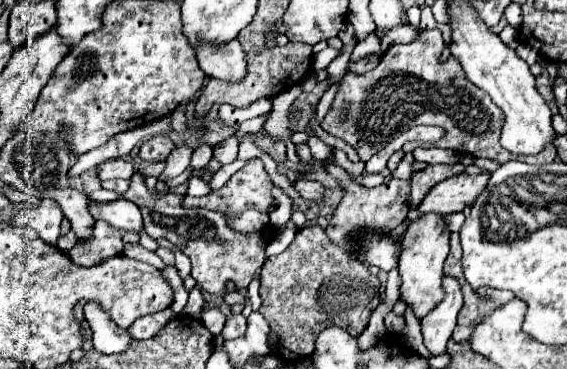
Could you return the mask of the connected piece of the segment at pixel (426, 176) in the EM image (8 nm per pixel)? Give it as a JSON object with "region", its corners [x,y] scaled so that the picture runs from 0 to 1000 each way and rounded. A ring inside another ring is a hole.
{"region":[[[804,442],[804,447],[755,447],[751,458],[730,469],[730,480],[723,485],[727,518],[723,518],[723,534],[720,534],[720,561],[734,566],[744,550],[744,539],[751,534],[751,523],[769,496],[776,496],[776,491],[797,480],[797,474],[815,469],[815,458],[818,458],[818,447],[811,447],[811,442]]]}

